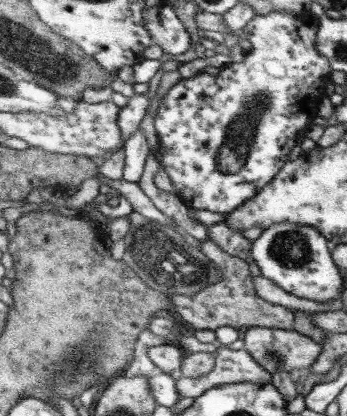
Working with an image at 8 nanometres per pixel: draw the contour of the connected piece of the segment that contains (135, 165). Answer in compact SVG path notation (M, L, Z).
M138 129L138 131L134 132L134 135L126 142L124 149L127 159L125 162L125 174L121 178L128 182L140 183L148 157L152 154L144 130Z

